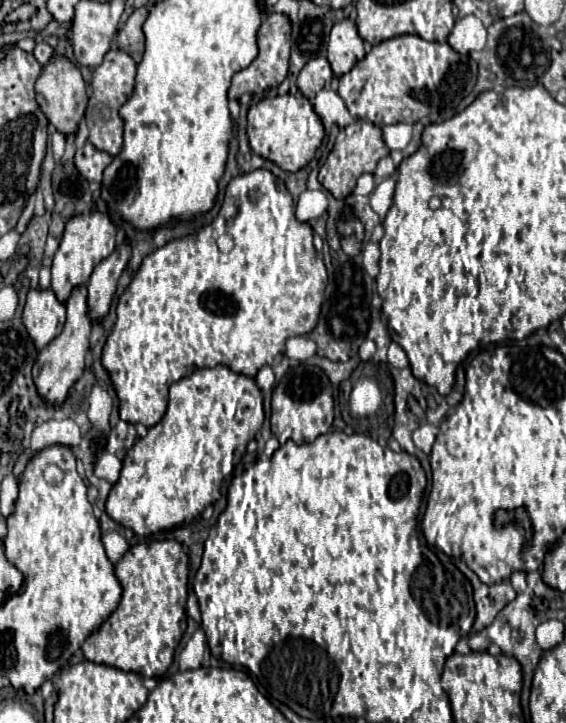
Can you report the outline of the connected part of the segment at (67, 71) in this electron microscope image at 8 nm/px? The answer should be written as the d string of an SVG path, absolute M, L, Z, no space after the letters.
M55 54L53 60L43 68L35 84L35 92L37 92L37 104L41 106L47 120L57 128L57 132L65 136L75 134L79 122L83 120L85 108L87 108L87 86L83 82L79 68L71 64L67 58L61 58Z

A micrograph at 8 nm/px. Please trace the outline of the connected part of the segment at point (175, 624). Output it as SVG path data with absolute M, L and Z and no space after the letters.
M177 540L143 542L129 548L125 556L115 564L115 576L123 588L121 602L117 610L99 626L99 630L87 636L81 650L85 658L91 662L115 666L127 672L137 672L143 678L161 678L171 666L175 648L179 646L181 636L187 630L187 614L185 614L187 576L189 576L187 554L183 552L183 546Z

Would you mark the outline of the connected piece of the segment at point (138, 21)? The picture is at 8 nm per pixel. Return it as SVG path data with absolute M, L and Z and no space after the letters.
M149 4L137 8L137 10L129 16L127 24L125 24L125 26L119 30L119 34L117 34L119 50L127 52L137 64L141 62L143 50L145 50L145 34L143 34L143 30L141 30L141 26L143 26L147 14L149 14Z

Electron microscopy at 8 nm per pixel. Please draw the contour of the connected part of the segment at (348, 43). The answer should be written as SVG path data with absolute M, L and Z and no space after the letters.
M349 18L335 24L327 48L327 60L331 64L333 74L335 76L347 74L363 56L365 56L363 38L359 36L355 24Z

